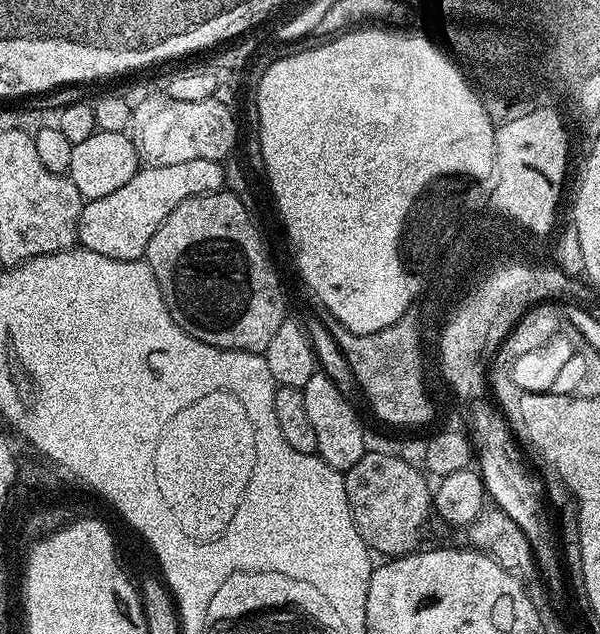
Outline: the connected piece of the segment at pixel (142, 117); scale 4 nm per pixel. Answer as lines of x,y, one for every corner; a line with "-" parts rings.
150,95
133,104
129,130
132,132
138,158
147,167
181,165
183,161
222,161
230,154
238,139
234,111
208,98
200,101
180,101
170,95

